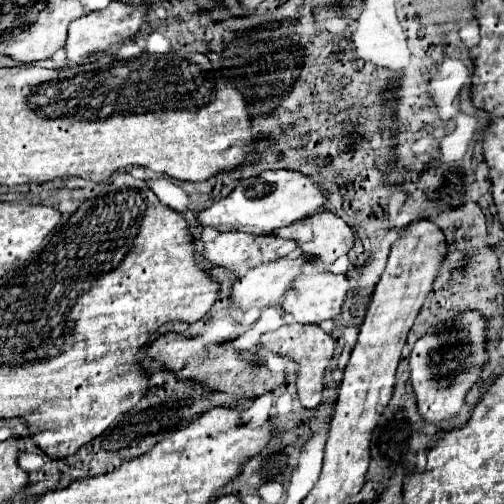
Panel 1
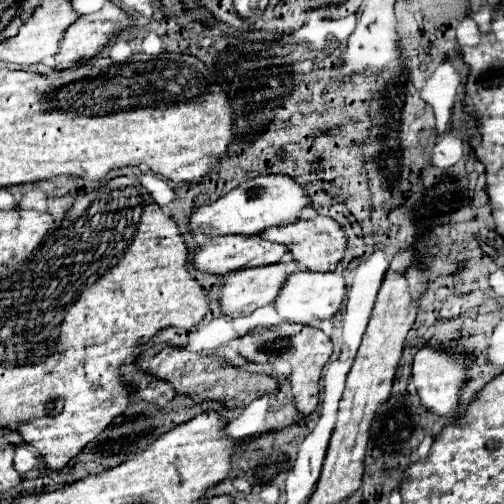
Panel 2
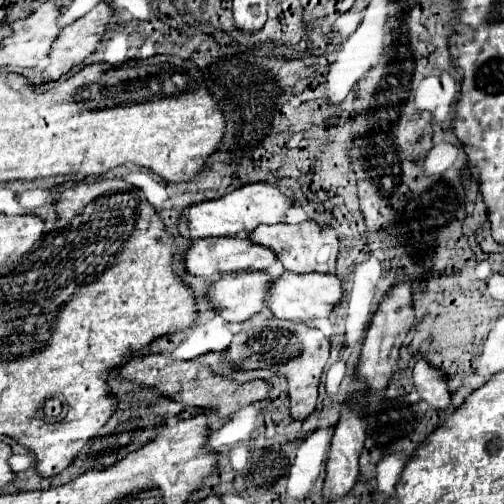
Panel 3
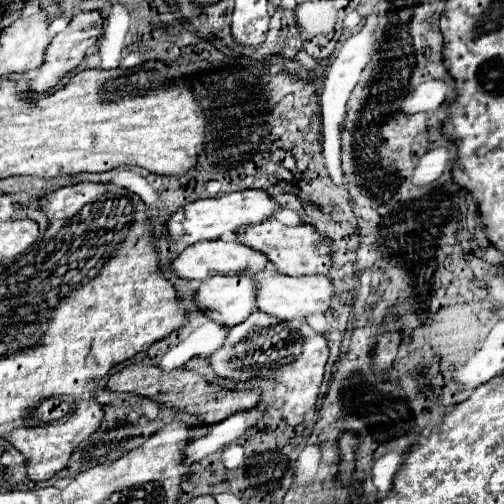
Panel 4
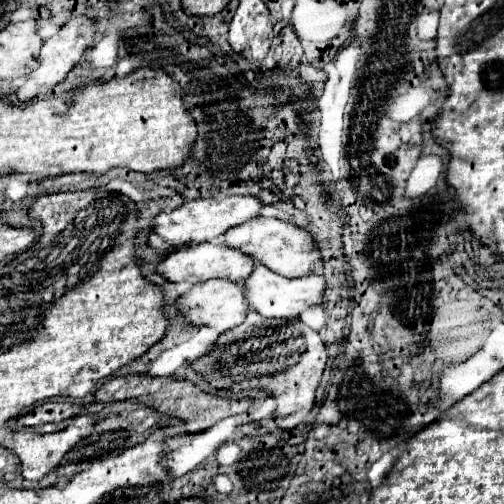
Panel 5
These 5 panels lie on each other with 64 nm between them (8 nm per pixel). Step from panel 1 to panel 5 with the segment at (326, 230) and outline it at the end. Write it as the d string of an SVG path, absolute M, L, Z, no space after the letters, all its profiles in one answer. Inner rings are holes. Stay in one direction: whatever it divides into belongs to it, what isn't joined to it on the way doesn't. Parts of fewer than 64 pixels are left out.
M256 218L248 220L246 224L240 224L236 228L230 228L226 232L226 246L238 248L244 254L254 256L258 262L268 266L280 276L288 278L300 278L308 274L324 274L324 260L318 244L314 242L312 234L300 226L280 222L276 218Z

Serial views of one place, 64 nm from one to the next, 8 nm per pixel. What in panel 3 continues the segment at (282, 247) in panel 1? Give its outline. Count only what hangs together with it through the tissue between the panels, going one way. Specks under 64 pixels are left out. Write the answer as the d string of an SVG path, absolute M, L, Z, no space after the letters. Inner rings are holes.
M204 238L192 244L186 254L186 270L196 276L210 278L214 274L228 274L228 272L242 272L242 270L256 270L268 272L278 277L285 269L276 255L269 248L260 248L260 244L252 244L248 238Z

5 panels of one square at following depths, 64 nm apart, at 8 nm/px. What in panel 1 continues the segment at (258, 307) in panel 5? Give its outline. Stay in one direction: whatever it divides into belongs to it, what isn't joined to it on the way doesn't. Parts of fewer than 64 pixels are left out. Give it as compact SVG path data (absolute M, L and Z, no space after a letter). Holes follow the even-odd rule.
M332 272L308 274L294 280L294 284L284 294L282 308L290 312L298 324L320 324L322 320L336 318L342 312L346 294L348 294L348 278L344 274L332 274Z

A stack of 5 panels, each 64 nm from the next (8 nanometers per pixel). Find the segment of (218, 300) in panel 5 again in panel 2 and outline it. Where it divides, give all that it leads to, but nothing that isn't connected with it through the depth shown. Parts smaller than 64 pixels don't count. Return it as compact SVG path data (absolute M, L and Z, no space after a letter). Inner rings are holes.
M286 262L226 274L220 294L222 312L238 318L250 314L260 306L272 304L276 300L276 294L280 294L280 288L284 286L288 274L290 272Z

